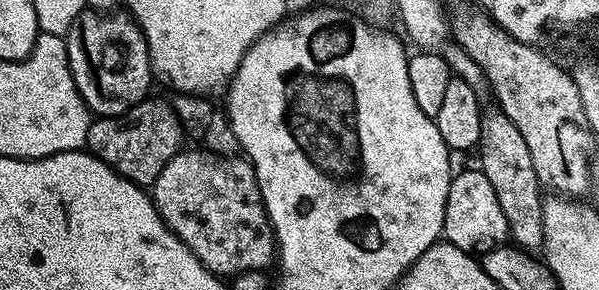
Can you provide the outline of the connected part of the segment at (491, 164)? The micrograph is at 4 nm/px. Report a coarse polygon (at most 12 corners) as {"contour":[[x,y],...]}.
{"contour":[[480,116],[478,169],[511,242],[544,246],[542,188],[518,125]]}

